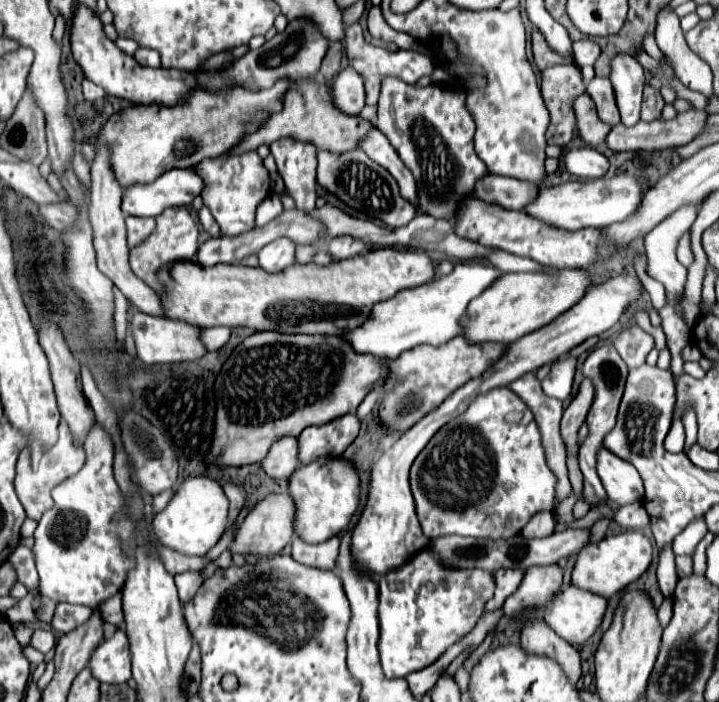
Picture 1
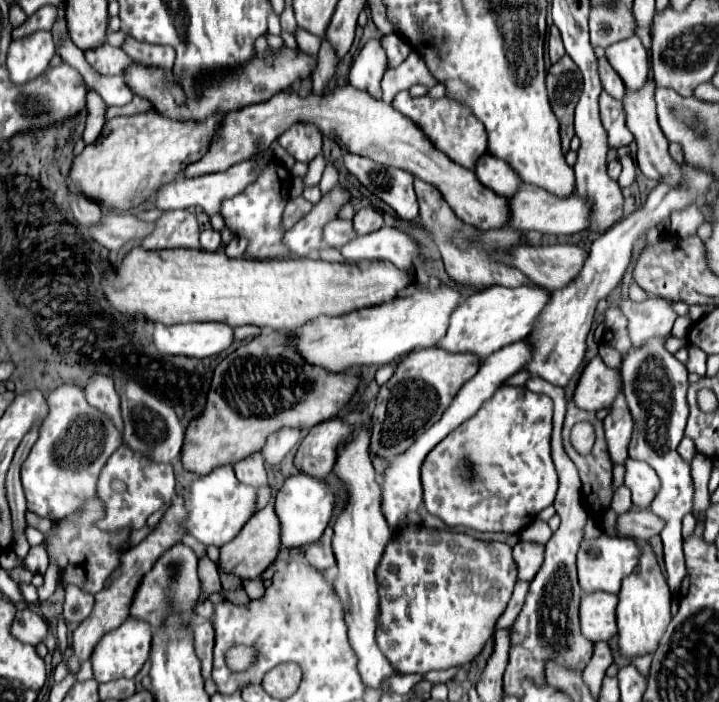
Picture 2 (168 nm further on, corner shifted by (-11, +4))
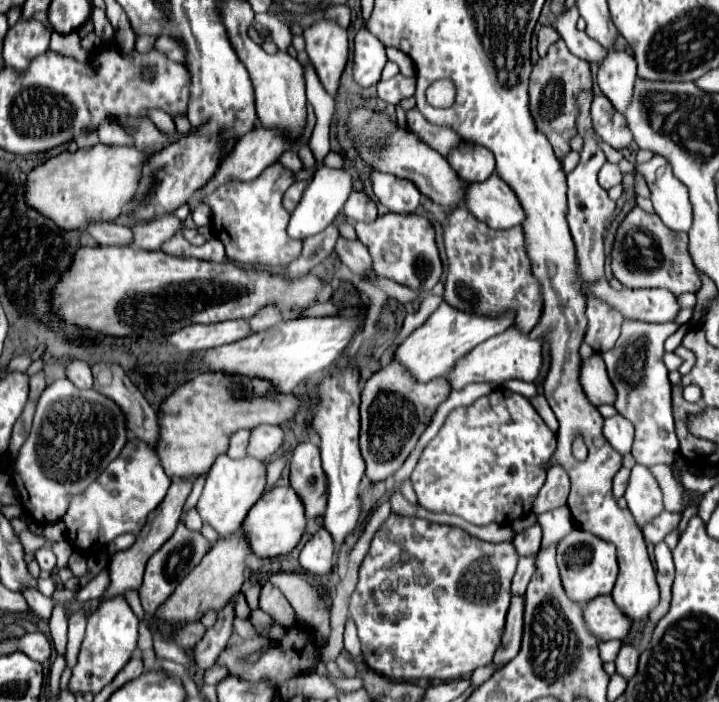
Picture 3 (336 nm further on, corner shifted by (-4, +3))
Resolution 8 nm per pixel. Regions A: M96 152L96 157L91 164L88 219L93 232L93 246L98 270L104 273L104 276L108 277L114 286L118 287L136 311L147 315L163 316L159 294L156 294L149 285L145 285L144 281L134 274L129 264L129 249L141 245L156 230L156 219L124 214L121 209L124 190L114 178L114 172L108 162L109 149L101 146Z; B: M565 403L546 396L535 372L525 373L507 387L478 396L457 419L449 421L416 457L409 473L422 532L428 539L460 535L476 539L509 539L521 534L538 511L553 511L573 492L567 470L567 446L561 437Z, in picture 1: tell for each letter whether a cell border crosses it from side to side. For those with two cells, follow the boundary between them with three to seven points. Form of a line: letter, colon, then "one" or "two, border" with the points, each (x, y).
A: two, border (126, 215), (124, 217), (124, 224), (126, 227), (126, 244), (129, 248)
B: two, border (507, 387), (529, 408), (534, 417), (543, 446), (545, 463), (556, 480), (554, 506)

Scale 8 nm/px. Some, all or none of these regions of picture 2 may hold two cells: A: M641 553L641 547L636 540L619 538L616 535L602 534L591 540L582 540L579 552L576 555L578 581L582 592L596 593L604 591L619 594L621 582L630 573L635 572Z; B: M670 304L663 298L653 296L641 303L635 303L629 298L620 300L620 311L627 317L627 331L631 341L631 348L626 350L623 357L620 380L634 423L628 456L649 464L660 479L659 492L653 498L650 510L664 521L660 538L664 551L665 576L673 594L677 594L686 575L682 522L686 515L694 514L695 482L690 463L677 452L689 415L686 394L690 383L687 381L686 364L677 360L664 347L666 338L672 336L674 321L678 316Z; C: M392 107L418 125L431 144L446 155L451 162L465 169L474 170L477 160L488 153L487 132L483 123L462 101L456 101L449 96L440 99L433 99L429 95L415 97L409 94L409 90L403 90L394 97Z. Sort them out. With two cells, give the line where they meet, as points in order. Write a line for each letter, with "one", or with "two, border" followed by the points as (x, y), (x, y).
A: one
B: two, border (665, 338), (655, 337), (641, 347), (631, 348)
C: one

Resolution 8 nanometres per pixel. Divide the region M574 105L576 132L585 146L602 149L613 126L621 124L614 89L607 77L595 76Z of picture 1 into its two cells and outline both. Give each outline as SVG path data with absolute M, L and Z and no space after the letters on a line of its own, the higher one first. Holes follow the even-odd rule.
M595 76L586 86L586 92L592 96L594 104L596 104L596 110L600 120L612 126L621 124L614 89L609 78Z
M588 92L576 99L574 105L576 117L576 132L585 143L585 146L602 149L613 126L600 120L596 104Z

